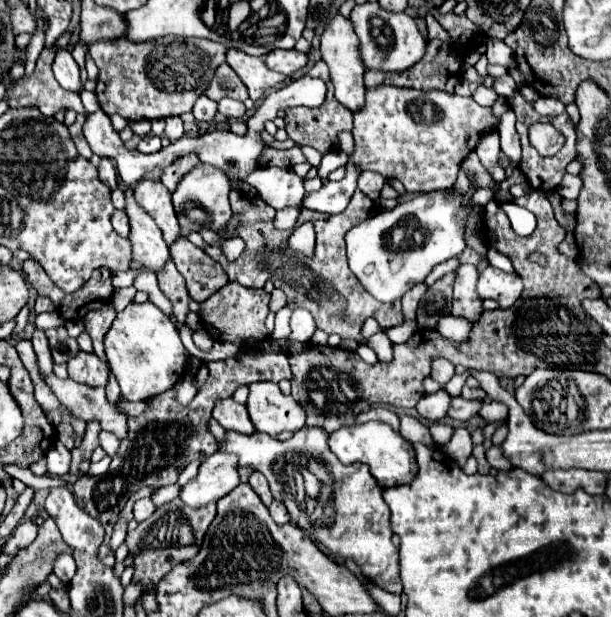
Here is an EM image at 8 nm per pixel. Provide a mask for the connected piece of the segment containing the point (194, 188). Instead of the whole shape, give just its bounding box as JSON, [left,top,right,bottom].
[172,165,232,231]

